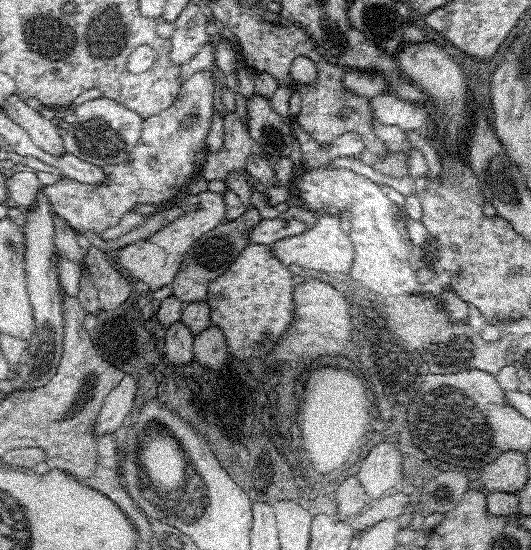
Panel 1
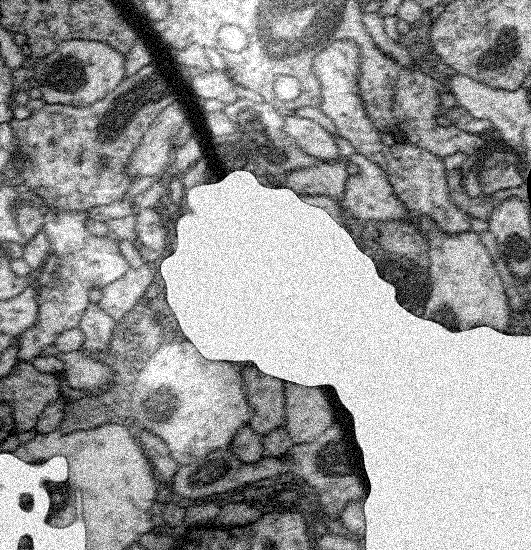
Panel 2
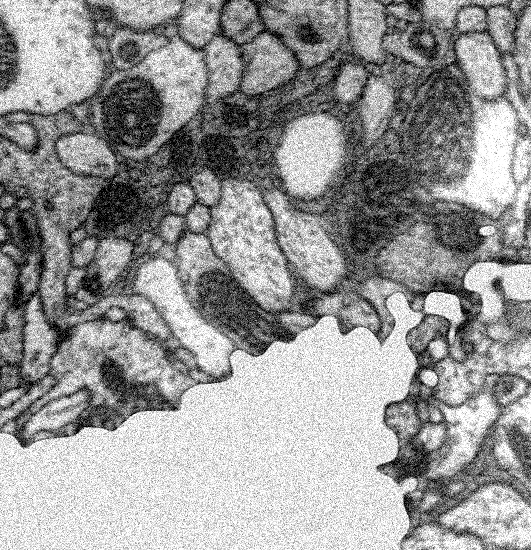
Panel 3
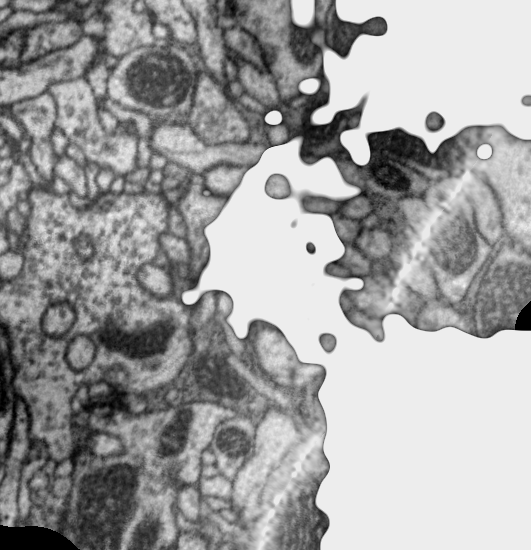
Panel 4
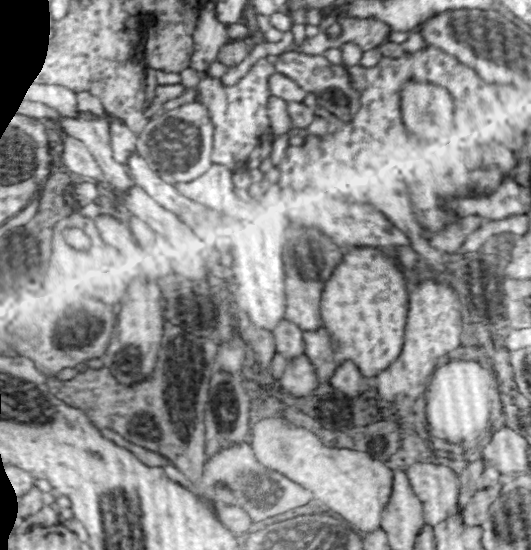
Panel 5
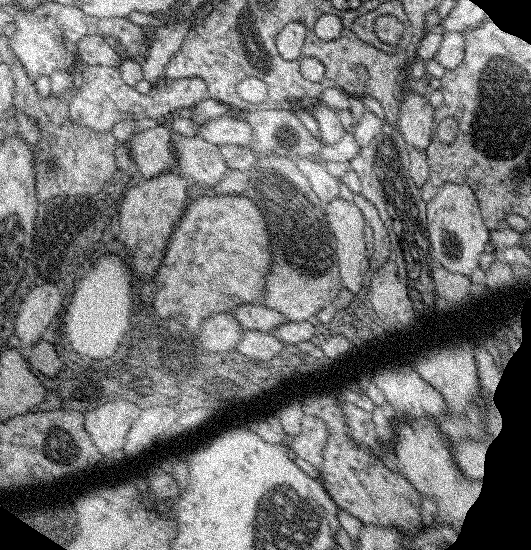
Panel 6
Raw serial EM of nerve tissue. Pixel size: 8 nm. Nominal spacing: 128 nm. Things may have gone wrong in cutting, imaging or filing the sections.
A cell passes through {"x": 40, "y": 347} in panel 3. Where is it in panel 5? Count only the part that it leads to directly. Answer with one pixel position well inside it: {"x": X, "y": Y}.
{"x": 85, "y": 193}

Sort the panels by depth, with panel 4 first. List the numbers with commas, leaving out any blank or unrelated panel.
4, 5, 1, 3, 6, 2

